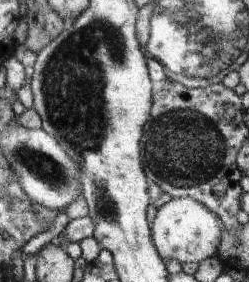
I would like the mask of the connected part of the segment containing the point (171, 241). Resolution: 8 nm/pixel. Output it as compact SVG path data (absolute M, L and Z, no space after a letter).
M192 197L173 198L171 202L166 203L161 209L157 211L156 218L152 223L153 239L156 242L158 252L161 257L166 259L176 259L179 263L201 263L213 257L218 253L220 245L222 244L222 237L224 232L224 224L222 219L204 203L195 200Z

